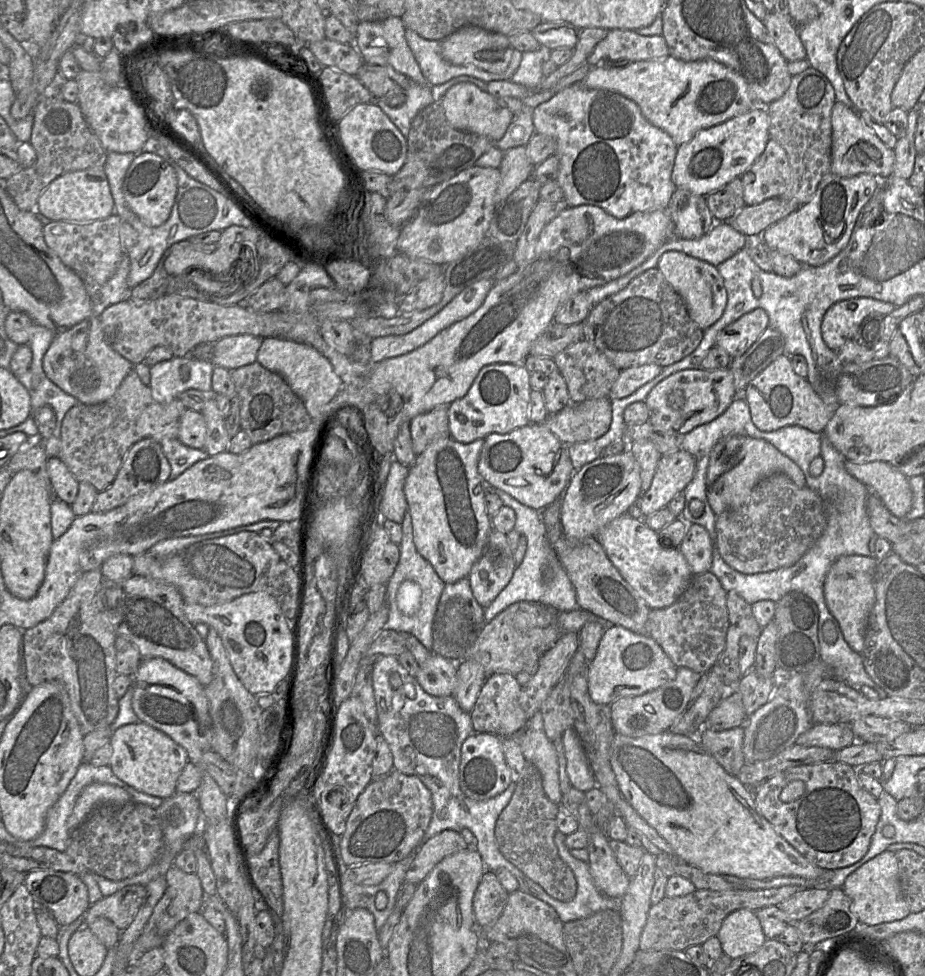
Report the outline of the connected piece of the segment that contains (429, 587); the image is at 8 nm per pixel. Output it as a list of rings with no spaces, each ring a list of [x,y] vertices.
[[[405,513],[401,523],[402,540],[400,558],[396,569],[386,584],[386,604],[389,608],[385,628],[415,636],[429,651],[432,650],[432,627],[441,593],[446,585],[433,566],[417,551],[413,541],[410,513]]]

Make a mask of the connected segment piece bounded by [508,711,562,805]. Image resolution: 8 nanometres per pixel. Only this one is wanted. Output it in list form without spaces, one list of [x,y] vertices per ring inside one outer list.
[[[539,711],[531,720],[529,720],[528,726],[523,731],[521,731],[516,737],[508,737],[508,738],[517,738],[518,744],[520,745],[521,751],[527,762],[535,766],[540,772],[542,777],[543,789],[547,797],[553,803],[560,805],[562,799],[562,793],[560,790],[560,783],[559,783],[558,757],[552,741],[546,736],[546,734],[541,728],[541,712]]]

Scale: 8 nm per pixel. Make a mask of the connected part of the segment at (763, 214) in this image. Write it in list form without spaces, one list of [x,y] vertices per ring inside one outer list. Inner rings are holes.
[[[769,198],[764,200],[763,202],[759,204],[754,205],[745,205],[743,208],[741,208],[734,216],[732,216],[727,221],[716,221],[716,222],[728,222],[733,228],[735,228],[740,233],[747,236],[749,239],[753,239],[755,237],[761,236],[762,232],[774,224],[775,222],[783,219],[793,211],[795,211],[798,208],[798,204],[795,201],[789,201],[785,200],[783,198]]]

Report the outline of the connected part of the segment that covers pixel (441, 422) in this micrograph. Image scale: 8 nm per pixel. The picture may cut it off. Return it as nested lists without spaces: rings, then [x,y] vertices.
[[[437,406],[410,420],[409,429],[416,456],[421,454],[430,443],[450,436],[448,406]]]

